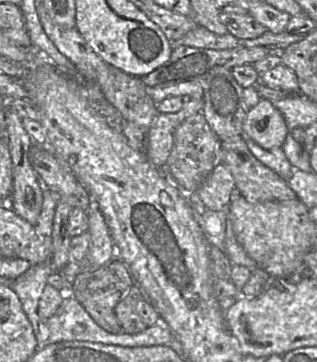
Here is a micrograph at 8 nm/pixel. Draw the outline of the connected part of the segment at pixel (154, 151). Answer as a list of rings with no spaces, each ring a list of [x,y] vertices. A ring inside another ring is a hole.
[[[203,97],[191,99],[187,105],[177,112],[159,113],[146,132],[147,158],[156,166],[166,166],[167,158],[173,144],[175,129],[189,116],[200,112],[203,108]]]

